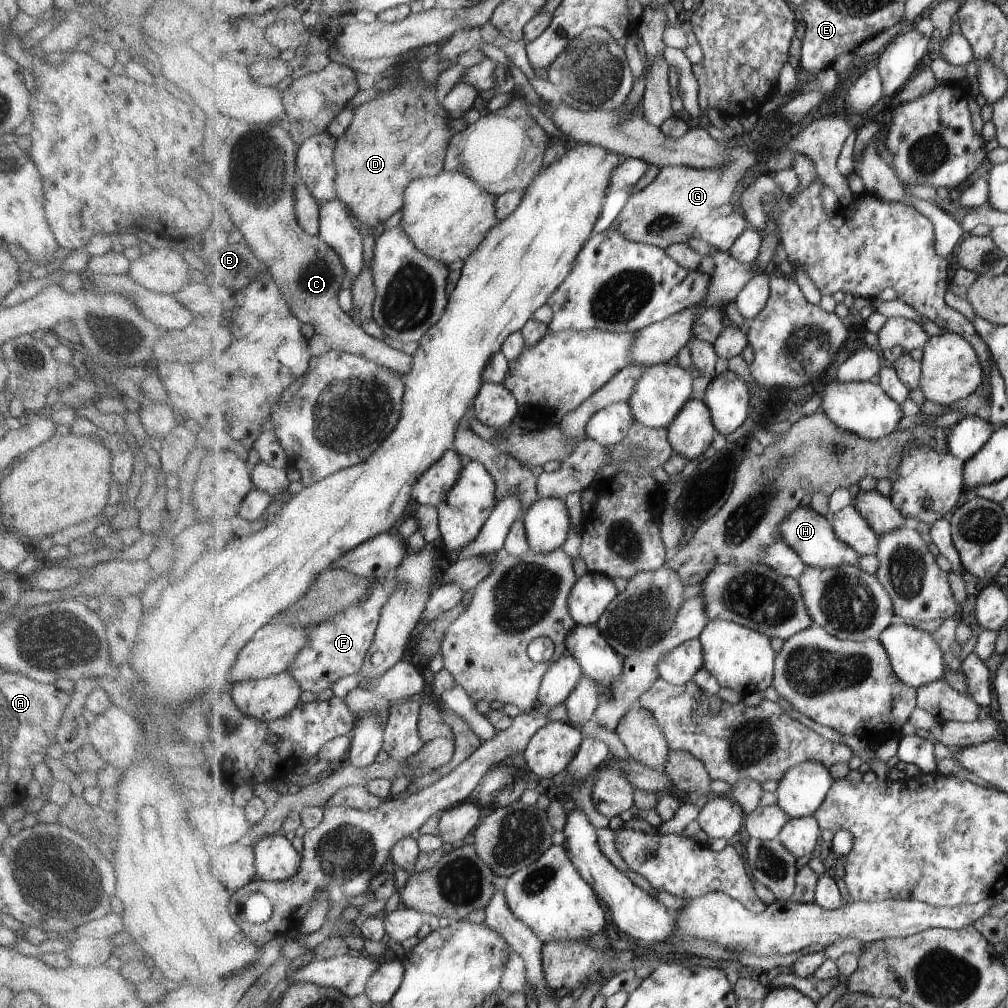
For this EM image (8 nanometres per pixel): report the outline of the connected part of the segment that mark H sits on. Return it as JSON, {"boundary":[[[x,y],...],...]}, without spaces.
{"boundary":[[[799,505],[793,509],[780,524],[780,533],[784,541],[798,554],[809,567],[832,569],[845,565],[857,565],[861,555],[842,541],[835,532],[833,525],[824,515],[818,514],[811,506]]]}

